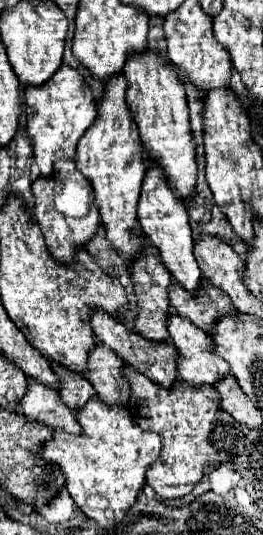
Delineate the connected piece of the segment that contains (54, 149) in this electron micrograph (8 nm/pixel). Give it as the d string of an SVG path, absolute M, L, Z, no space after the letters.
M63 64L43 86L25 88L25 114L25 126L33 142L35 162L41 170L41 176L51 178L57 160L75 158L77 142L97 118L97 106L85 80L73 68Z

